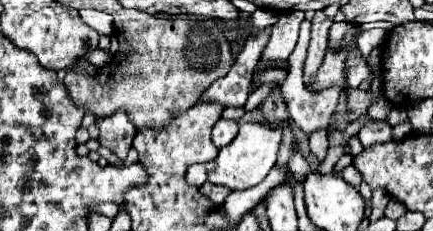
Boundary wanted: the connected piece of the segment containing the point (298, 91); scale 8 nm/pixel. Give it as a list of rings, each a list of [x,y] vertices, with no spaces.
[[[304,19],[301,23],[301,31],[299,31],[299,41],[297,41],[297,47],[295,51],[291,53],[291,57],[287,59],[289,63],[289,75],[287,79],[281,83],[281,91],[283,91],[283,97],[287,101],[287,107],[289,107],[289,113],[291,113],[291,119],[295,121],[295,125],[305,131],[307,135],[313,135],[315,131],[327,131],[329,129],[329,121],[331,121],[331,115],[337,107],[337,99],[339,99],[339,93],[345,91],[345,85],[335,85],[335,87],[329,87],[325,91],[319,91],[319,93],[311,93],[305,89],[303,81],[303,65],[307,55],[307,45],[309,45],[309,31],[311,31],[312,23],[307,23]]]

